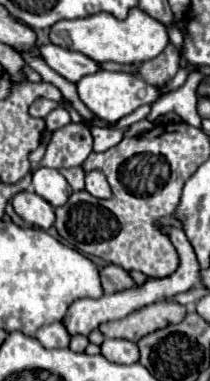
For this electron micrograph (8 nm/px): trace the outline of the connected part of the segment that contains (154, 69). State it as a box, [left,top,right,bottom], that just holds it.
[98,44,180,86]

